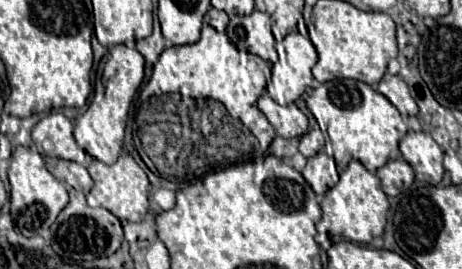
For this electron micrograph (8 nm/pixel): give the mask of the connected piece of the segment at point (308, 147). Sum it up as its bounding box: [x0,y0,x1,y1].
[300,128,324,158]

